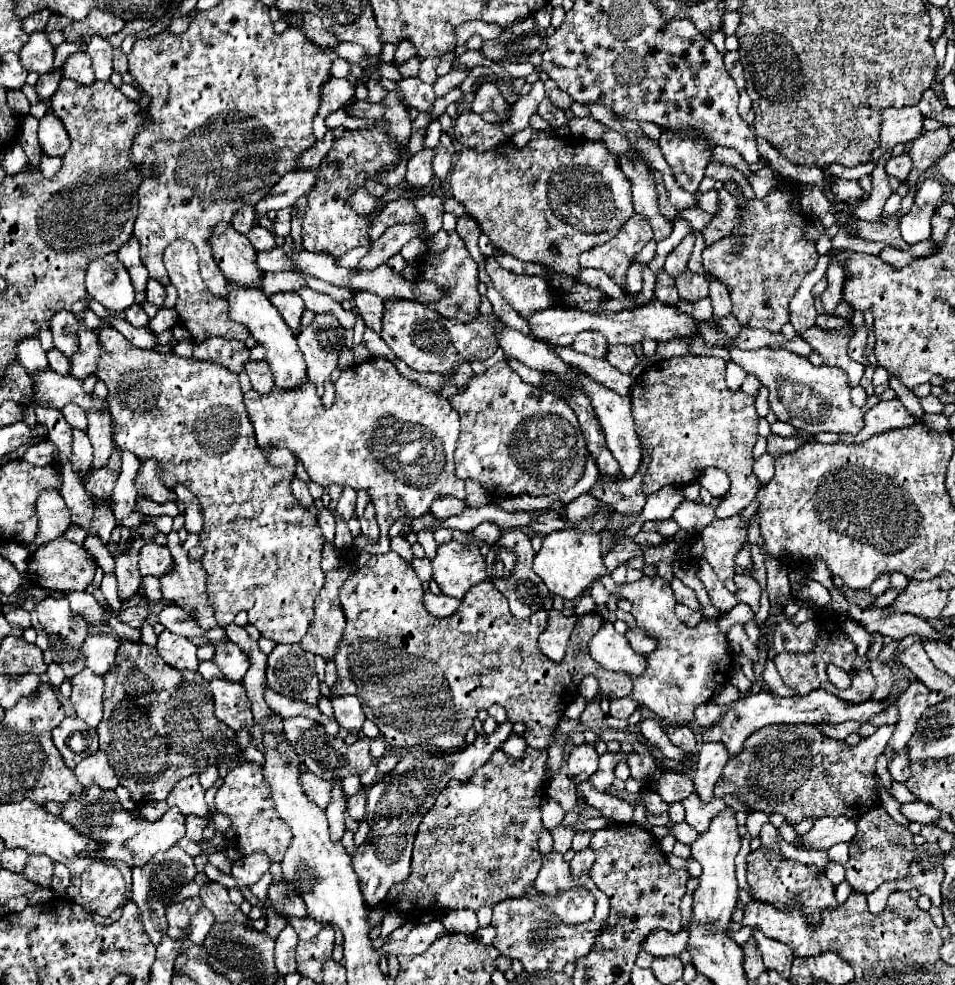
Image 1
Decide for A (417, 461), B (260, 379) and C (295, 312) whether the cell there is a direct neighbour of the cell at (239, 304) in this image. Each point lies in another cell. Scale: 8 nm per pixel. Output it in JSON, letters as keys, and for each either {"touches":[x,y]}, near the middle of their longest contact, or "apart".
{"A":{"touches":[291,390]},"B":{"touches":[271,372]},"C":{"touches":[280,316]}}

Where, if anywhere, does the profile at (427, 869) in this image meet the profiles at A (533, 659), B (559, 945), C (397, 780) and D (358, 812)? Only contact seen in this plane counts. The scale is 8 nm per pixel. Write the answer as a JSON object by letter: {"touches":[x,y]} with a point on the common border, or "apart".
{"A":{"touches":[536,748]},"B":{"touches":[552,911]},"C":{"touches":[428,812]},"D":"apart"}

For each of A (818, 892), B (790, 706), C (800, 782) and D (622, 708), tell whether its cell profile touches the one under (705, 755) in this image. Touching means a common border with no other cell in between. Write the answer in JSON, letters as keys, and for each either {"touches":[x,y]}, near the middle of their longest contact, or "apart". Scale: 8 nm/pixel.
{"A":"apart","B":{"touches":[721,742]},"C":{"touches":[719,777]},"D":"apart"}

